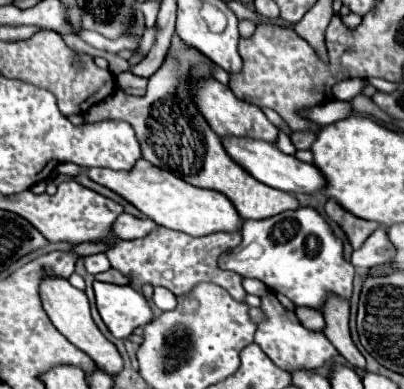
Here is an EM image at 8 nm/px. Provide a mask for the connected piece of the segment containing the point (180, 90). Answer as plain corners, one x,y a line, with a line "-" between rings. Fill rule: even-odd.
173,36
161,68
149,76
145,96
129,96
123,90
115,90
107,100
87,110
87,124
101,120
123,120
131,124
147,162
173,172
193,186
223,192
245,220
261,220
279,214
281,210
295,210
299,206
295,196
257,182
227,154
221,138
209,128
207,120
195,106
193,88
211,76
213,62
197,48
185,44
179,36

